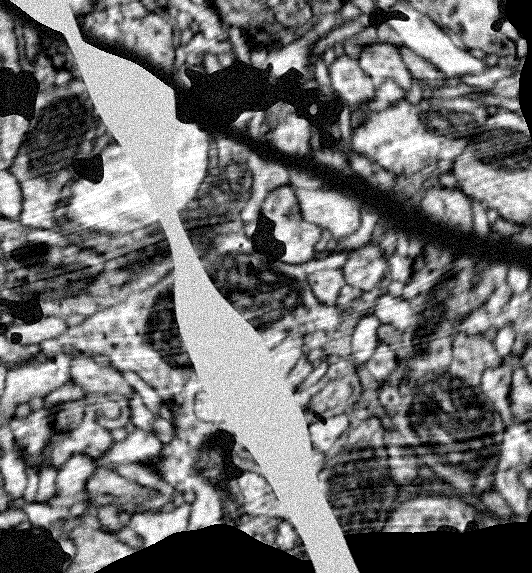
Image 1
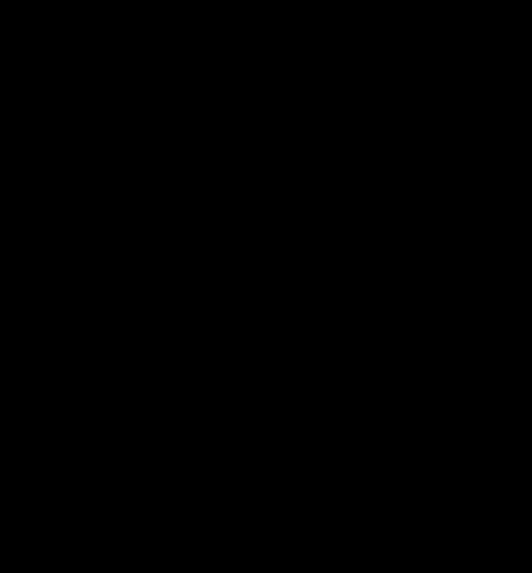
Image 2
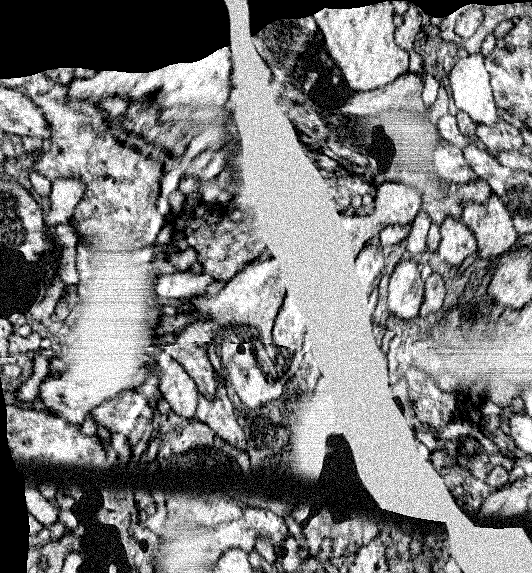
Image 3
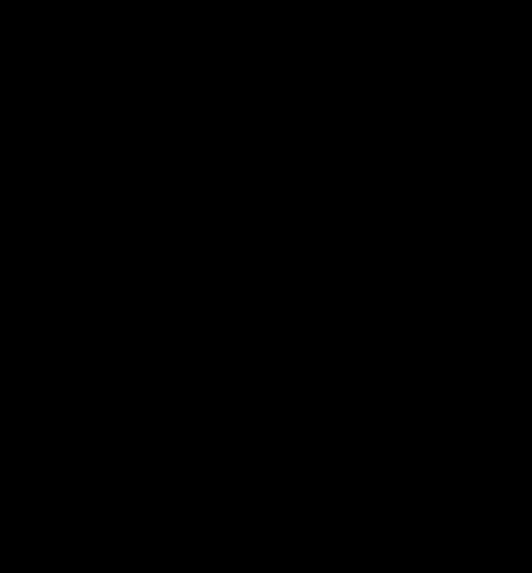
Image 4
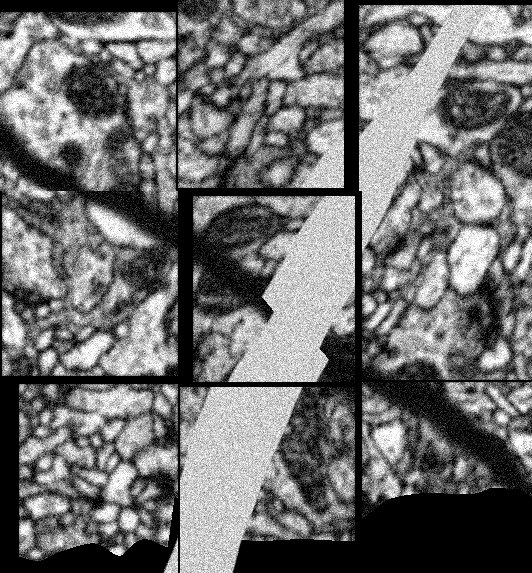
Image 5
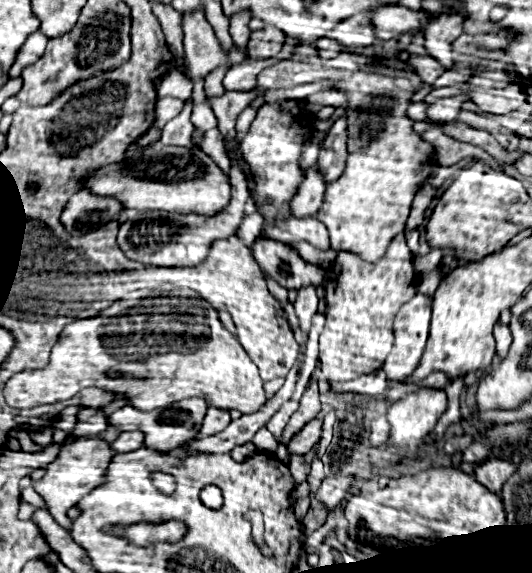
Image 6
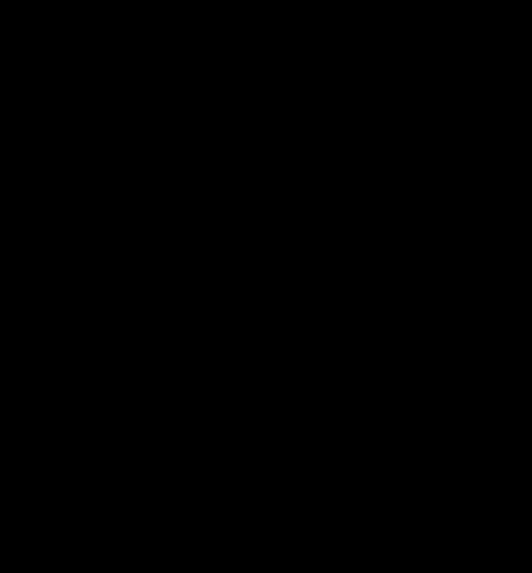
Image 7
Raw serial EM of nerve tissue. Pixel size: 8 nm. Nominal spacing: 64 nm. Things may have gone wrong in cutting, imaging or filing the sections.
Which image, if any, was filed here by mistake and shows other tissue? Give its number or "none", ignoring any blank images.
6

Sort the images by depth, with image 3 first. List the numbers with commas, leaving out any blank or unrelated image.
3, 1, 5

